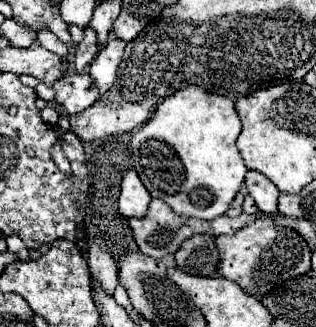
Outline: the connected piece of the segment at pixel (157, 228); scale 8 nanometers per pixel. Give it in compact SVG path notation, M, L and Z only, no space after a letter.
M151 200L147 216L145 218L129 218L129 226L133 230L133 238L137 242L137 248L151 256L151 258L163 258L165 254L173 254L177 252L177 248L181 246L183 240L187 240L193 234L209 234L209 236L219 236L219 234L235 234L239 228L247 226L253 222L253 216L249 214L241 214L237 218L229 218L227 214L217 216L215 220L199 220L199 218L179 218L175 216L175 212L163 202L163 200Z

